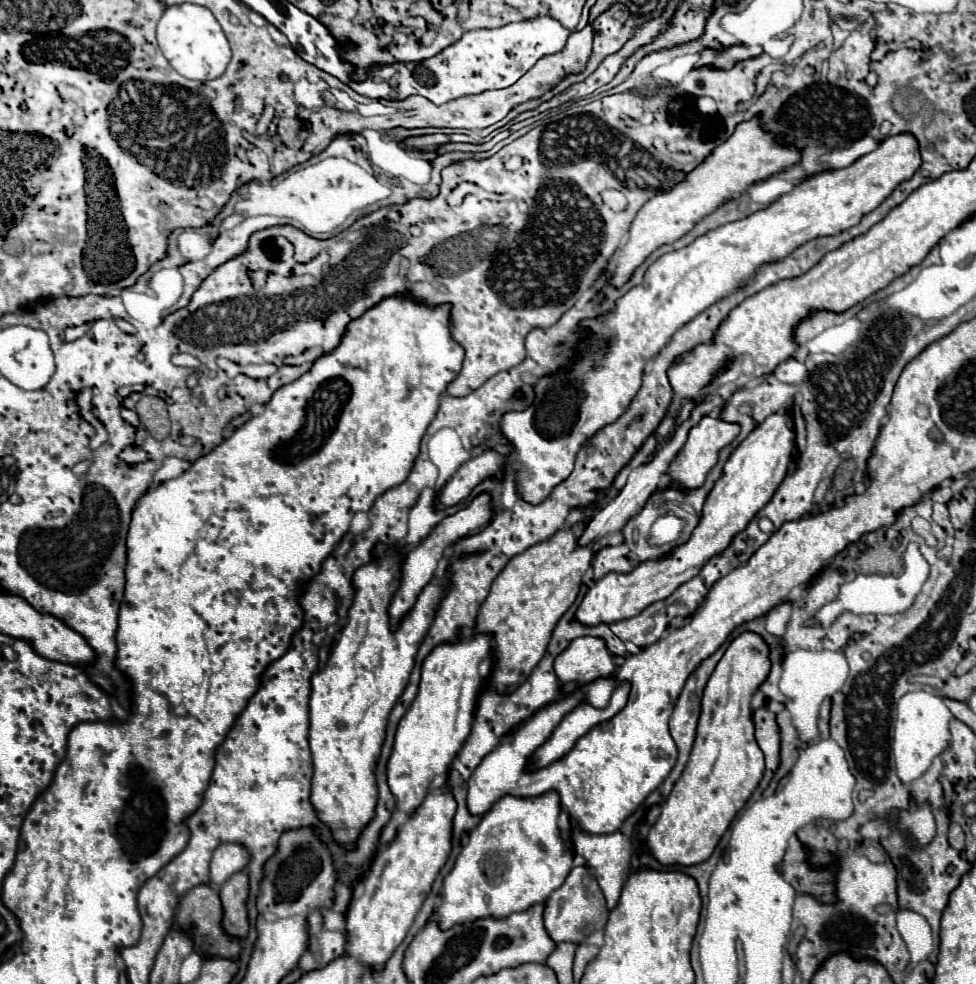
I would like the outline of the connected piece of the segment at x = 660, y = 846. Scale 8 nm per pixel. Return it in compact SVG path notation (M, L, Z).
M746 630L730 642L708 678L692 754L646 838L648 850L662 864L692 866L708 860L736 812L762 780L764 754L754 738L750 702L768 674L770 646L760 634Z

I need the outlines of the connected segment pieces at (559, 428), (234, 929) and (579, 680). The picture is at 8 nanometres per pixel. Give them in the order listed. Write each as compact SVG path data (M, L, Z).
M896 134L884 138L876 150L870 154L858 158L854 164L848 168L840 170L826 170L822 174L810 176L802 180L792 192L784 194L780 200L770 204L764 210L758 210L750 214L748 218L742 218L738 222L730 222L724 226L718 226L704 236L696 238L692 244L668 252L660 256L652 266L648 266L644 274L644 282L640 286L634 286L628 290L618 302L614 314L610 312L608 316L598 316L596 320L584 322L586 326L592 328L594 336L588 340L580 342L578 354L582 356L576 358L574 366L570 372L564 372L566 386L560 396L560 374L546 376L536 382L536 402L526 408L524 412L508 412L502 416L502 432L506 438L514 444L514 452L518 454L518 460L512 462L510 466L516 470L516 488L518 494L532 504L542 502L550 490L566 480L574 468L574 458L578 450L592 438L602 426L614 422L630 404L634 394L638 392L642 384L642 370L648 360L652 360L670 340L670 336L688 320L692 320L698 312L720 300L722 296L728 296L730 292L740 288L742 280L752 280L754 272L764 266L766 262L778 262L786 258L794 248L800 244L818 238L818 236L832 236L838 234L846 228L856 226L864 214L872 212L878 208L886 196L892 194L892 190L914 176L914 172L920 168L922 158L920 158L920 146L914 134Z
M244 870L236 872L220 888L220 896L222 896L222 904L224 904L222 926L228 934L238 936L238 938L246 938L248 930L250 930L248 894L250 894L250 880Z
M580 636L556 656L554 672L560 684L576 684L578 688L584 688L598 678L614 678L616 664L604 638Z

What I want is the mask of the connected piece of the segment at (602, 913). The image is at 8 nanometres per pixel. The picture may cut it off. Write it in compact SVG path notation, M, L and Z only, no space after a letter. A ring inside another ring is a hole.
M574 866L570 874L566 876L564 884L550 894L546 900L546 910L544 910L544 924L546 930L550 932L550 938L560 944L560 942L586 942L586 938L596 932L604 930L606 926L606 900L602 896L602 890L590 870L586 866Z

